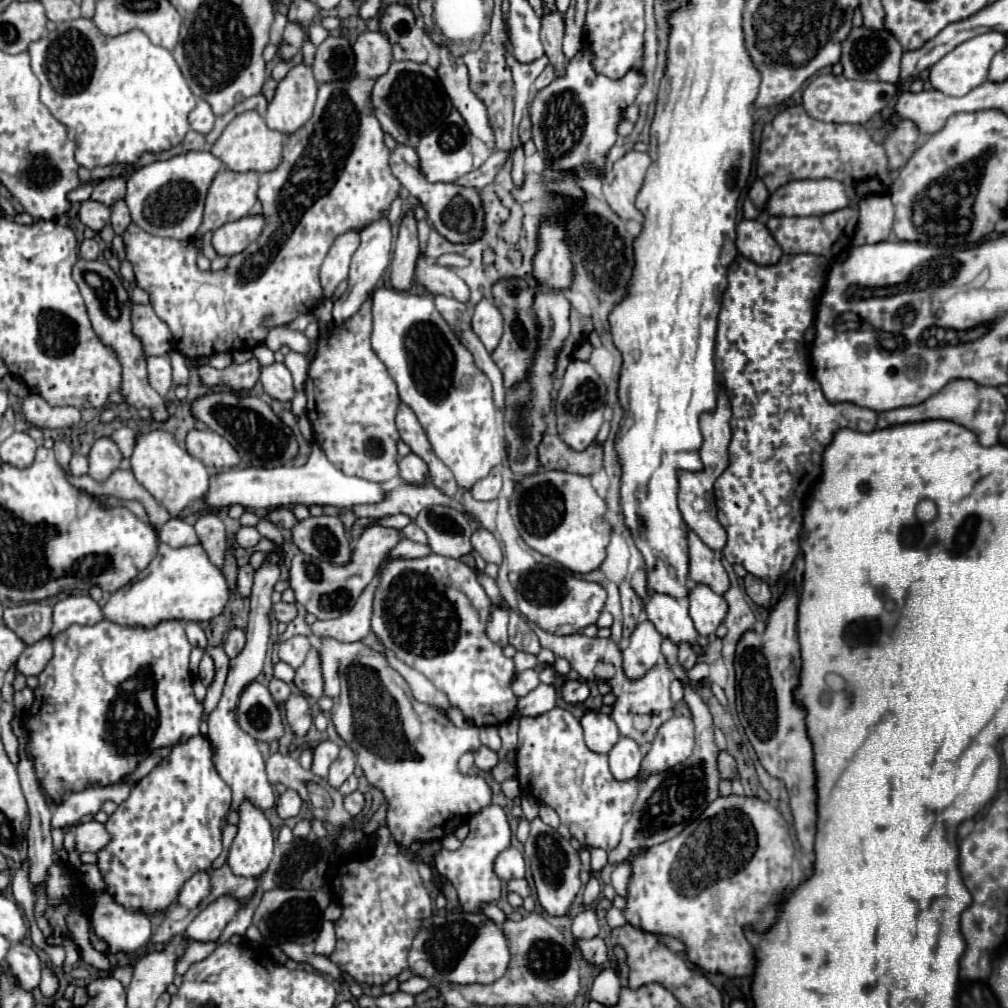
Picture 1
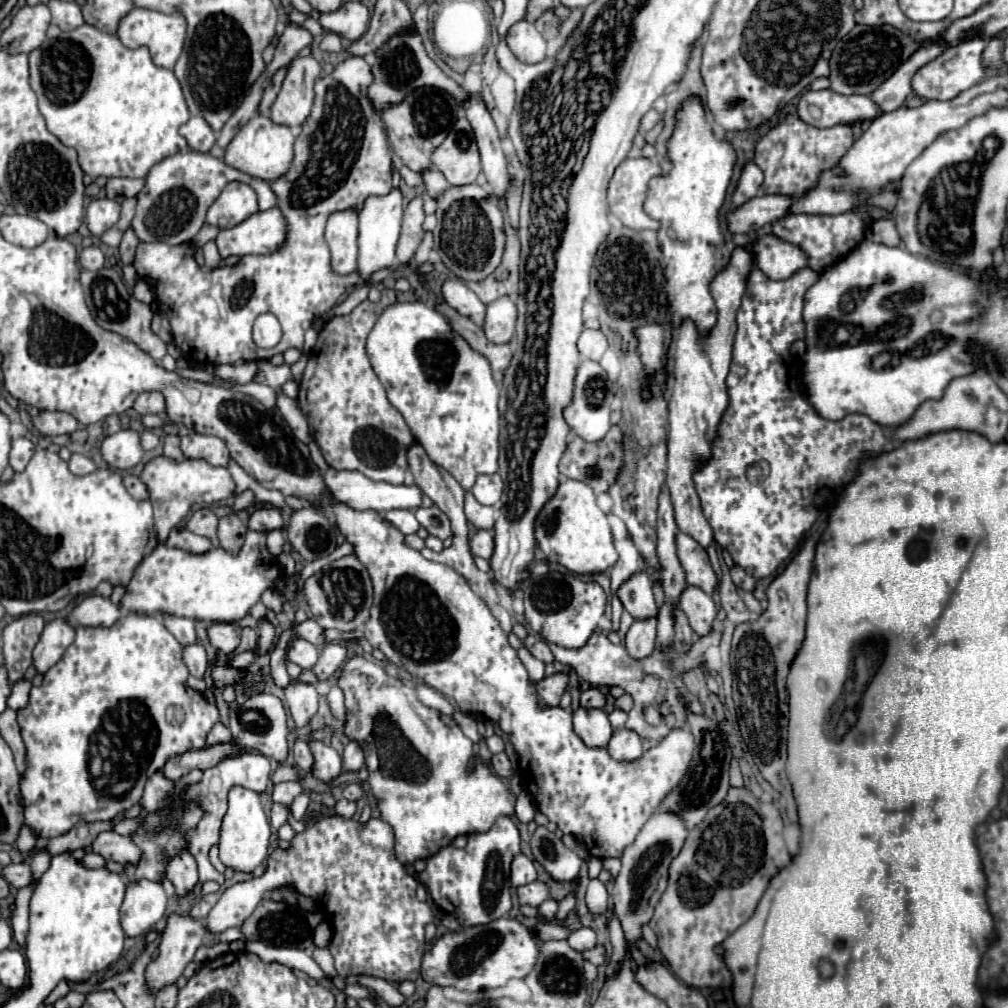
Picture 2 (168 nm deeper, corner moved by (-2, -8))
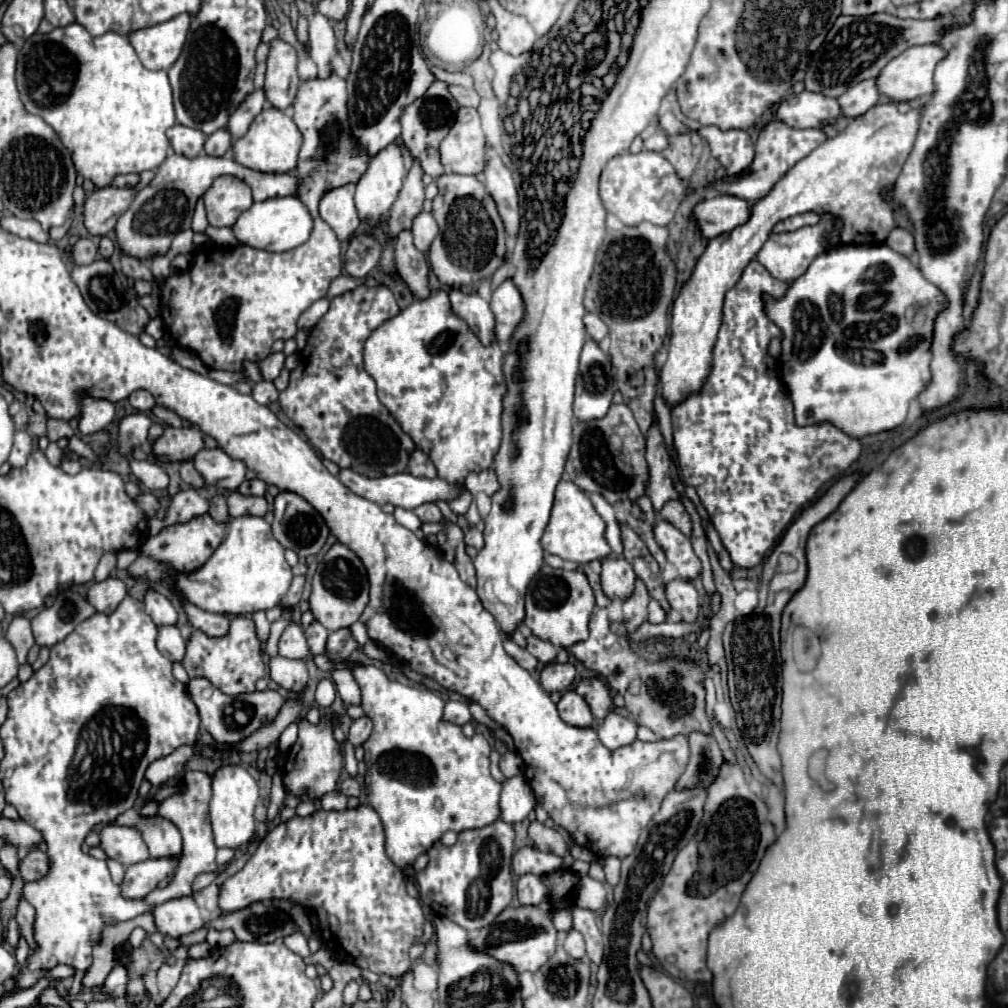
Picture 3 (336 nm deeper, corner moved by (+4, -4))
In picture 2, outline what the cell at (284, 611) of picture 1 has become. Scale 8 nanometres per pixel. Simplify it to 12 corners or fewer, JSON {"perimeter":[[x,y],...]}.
{"perimeter":[[315,620],[295,624],[299,638],[323,646],[323,628]]}

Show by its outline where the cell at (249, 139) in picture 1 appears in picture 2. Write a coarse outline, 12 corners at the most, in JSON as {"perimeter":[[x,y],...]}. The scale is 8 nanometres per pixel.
{"perimeter":[[255,114],[223,162],[273,182],[293,160],[291,128]]}

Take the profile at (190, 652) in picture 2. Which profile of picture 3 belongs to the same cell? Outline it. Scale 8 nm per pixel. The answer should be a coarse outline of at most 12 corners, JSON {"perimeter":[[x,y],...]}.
{"perimeter":[[159,626],[157,650],[181,662],[187,640],[175,626]]}

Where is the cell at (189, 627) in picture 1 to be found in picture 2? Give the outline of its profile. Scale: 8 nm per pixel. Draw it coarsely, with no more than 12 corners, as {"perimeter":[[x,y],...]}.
{"perimeter":[[165,616],[167,630],[181,646],[197,644],[195,622]]}

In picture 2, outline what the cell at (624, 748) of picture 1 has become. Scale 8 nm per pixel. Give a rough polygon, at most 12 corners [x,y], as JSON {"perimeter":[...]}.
{"perimeter":[[631,730],[613,734],[607,752],[619,762],[641,758],[641,738]]}

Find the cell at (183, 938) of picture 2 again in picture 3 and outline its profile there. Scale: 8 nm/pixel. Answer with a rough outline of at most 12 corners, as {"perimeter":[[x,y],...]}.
{"perimeter":[[193,896],[153,910],[157,930],[179,938],[205,926]]}

